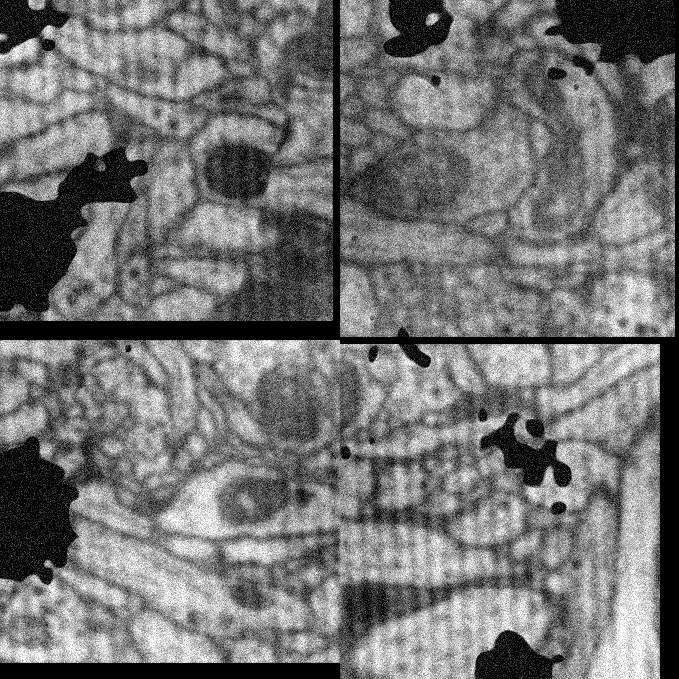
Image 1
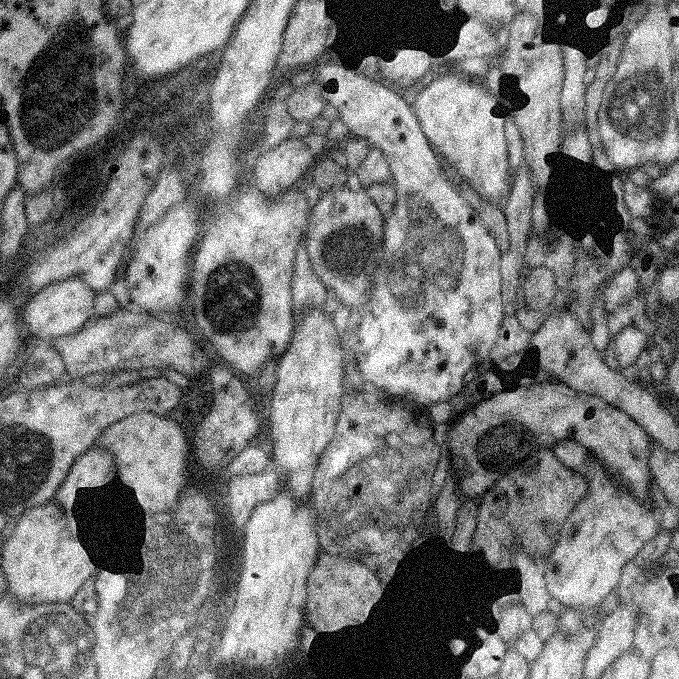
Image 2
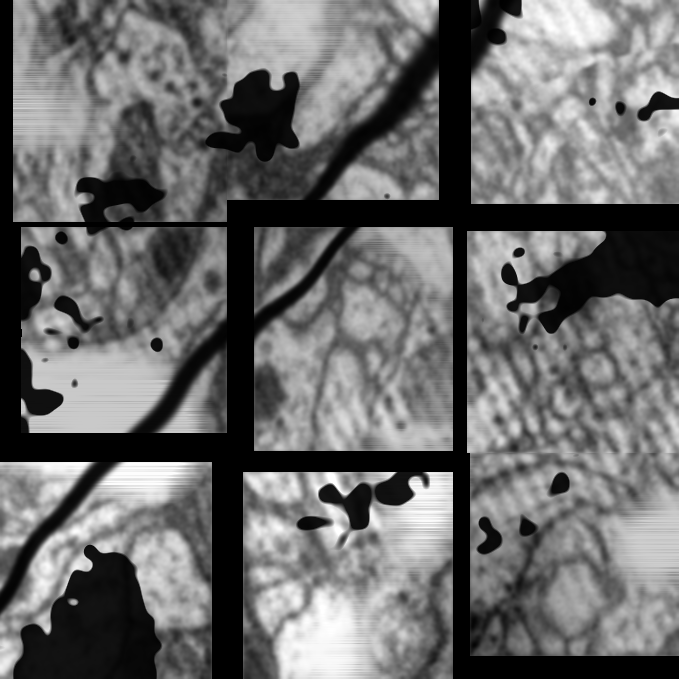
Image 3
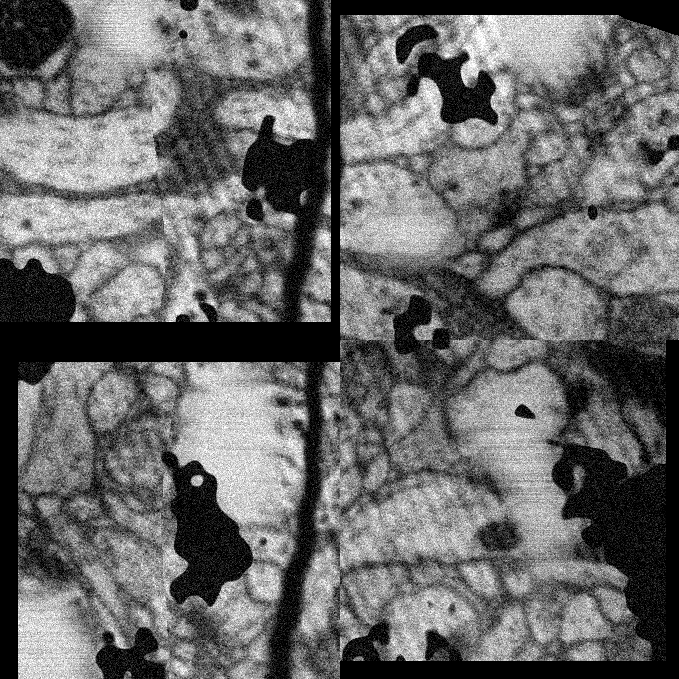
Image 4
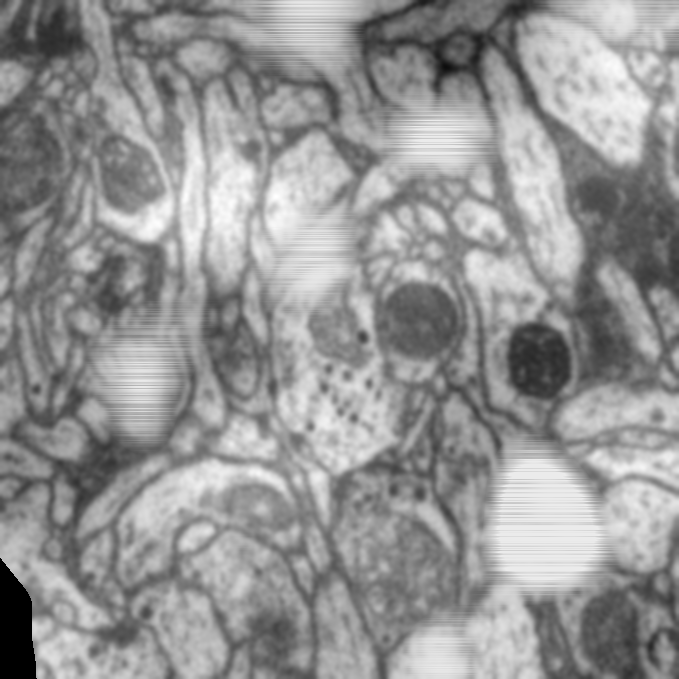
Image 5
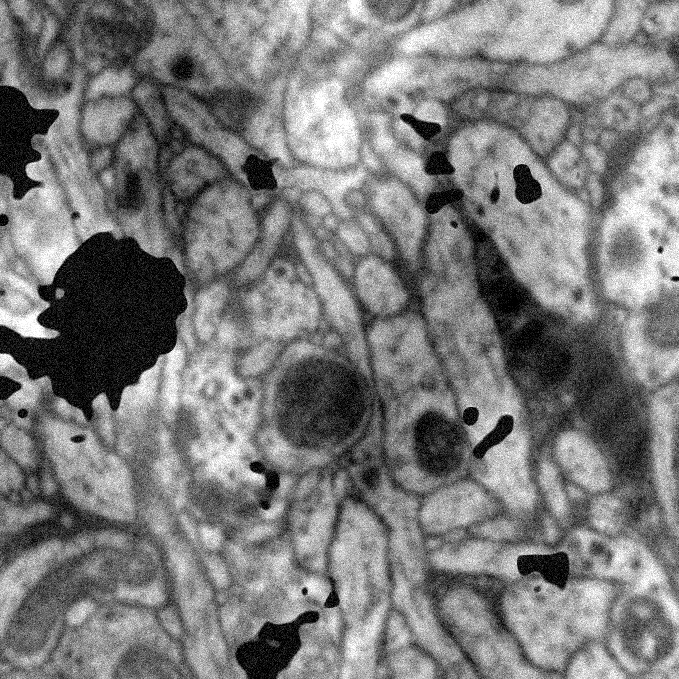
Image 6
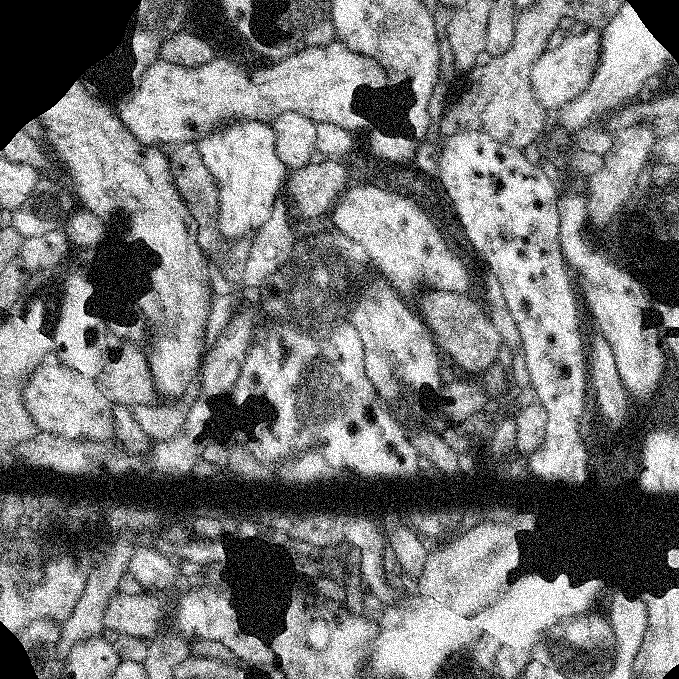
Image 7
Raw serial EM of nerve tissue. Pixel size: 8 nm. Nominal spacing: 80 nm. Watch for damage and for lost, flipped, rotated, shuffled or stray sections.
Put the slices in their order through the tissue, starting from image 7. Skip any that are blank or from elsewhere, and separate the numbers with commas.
7, 4, 3, 2, 5, 1, 6

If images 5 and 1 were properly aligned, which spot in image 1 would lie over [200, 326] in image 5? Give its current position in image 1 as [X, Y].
[79, 510]

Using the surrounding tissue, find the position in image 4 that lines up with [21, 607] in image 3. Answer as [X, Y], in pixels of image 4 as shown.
[653, 188]

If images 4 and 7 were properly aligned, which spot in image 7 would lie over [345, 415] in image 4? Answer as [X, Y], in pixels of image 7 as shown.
[288, 324]

